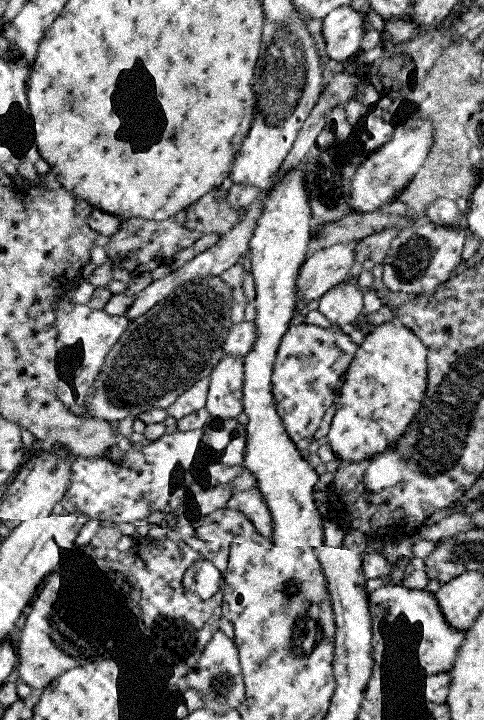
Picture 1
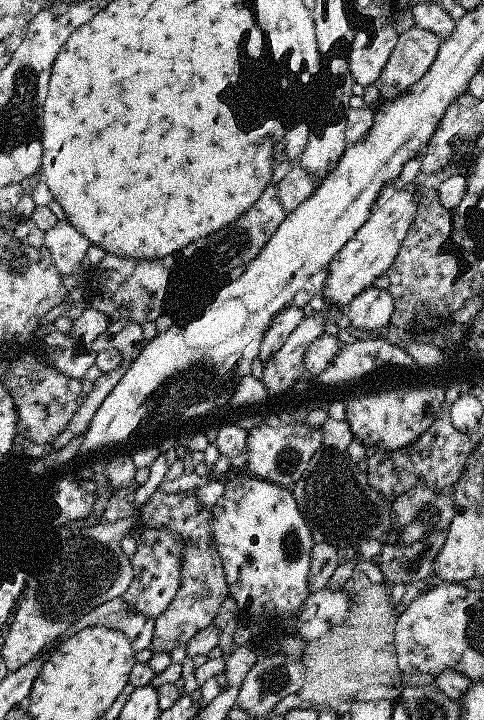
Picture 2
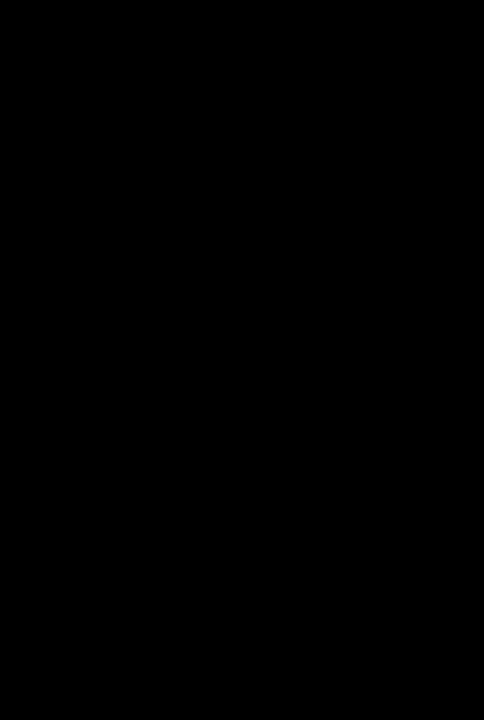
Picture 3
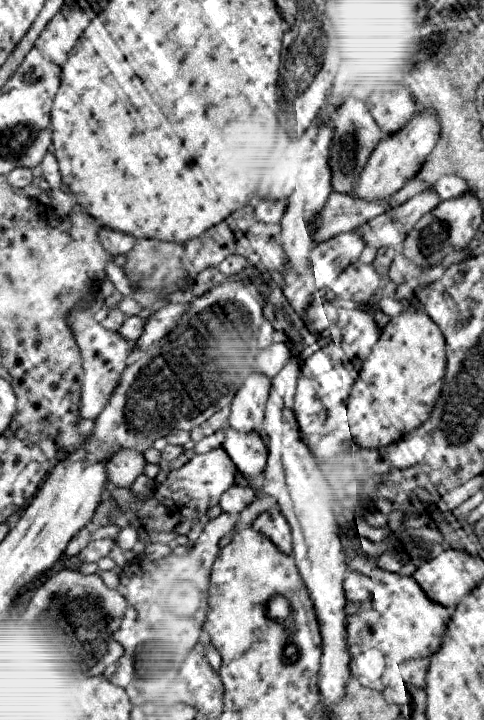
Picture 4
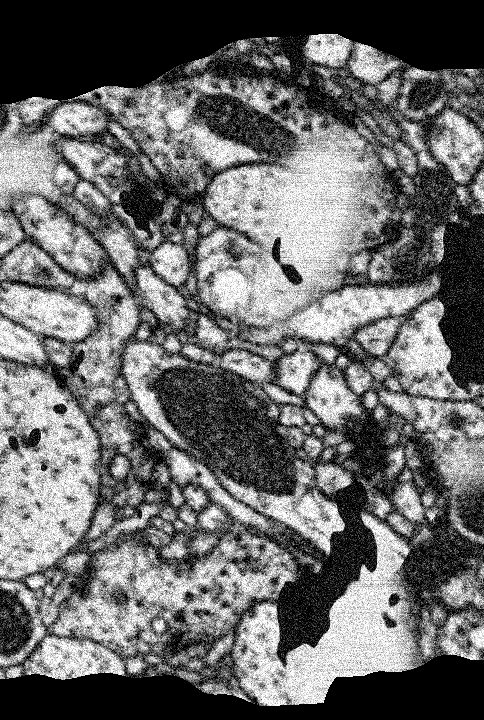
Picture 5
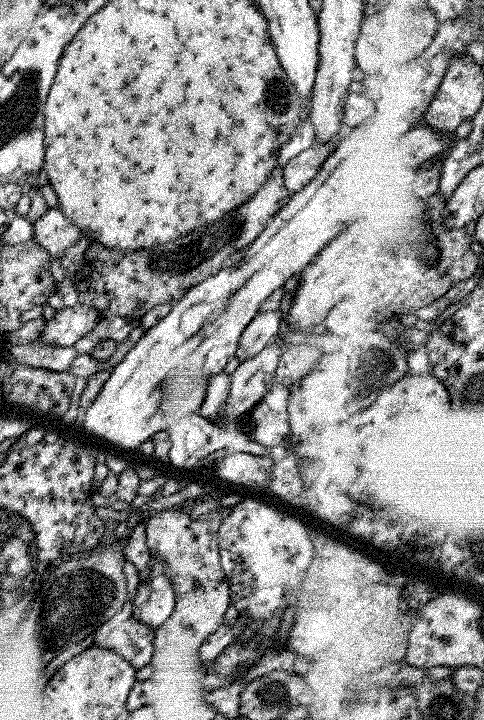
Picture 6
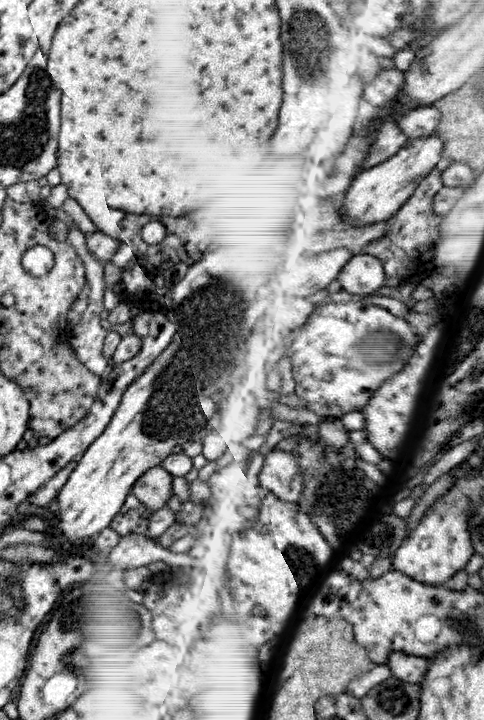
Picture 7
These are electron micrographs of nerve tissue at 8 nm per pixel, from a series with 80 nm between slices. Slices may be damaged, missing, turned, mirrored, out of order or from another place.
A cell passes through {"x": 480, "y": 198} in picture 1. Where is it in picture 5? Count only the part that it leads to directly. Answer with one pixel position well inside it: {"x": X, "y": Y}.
{"x": 77, "y": 118}

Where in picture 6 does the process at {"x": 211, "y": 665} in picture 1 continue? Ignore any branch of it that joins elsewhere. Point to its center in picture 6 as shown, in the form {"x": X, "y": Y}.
{"x": 184, "y": 540}

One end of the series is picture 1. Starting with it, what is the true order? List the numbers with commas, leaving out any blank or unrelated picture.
1, 4, 5, 7, 2, 6

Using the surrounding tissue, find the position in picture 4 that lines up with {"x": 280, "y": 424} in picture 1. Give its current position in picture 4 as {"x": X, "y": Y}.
{"x": 303, "y": 445}

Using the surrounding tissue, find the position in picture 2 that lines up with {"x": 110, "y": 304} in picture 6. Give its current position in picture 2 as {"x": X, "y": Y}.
{"x": 116, "y": 313}

